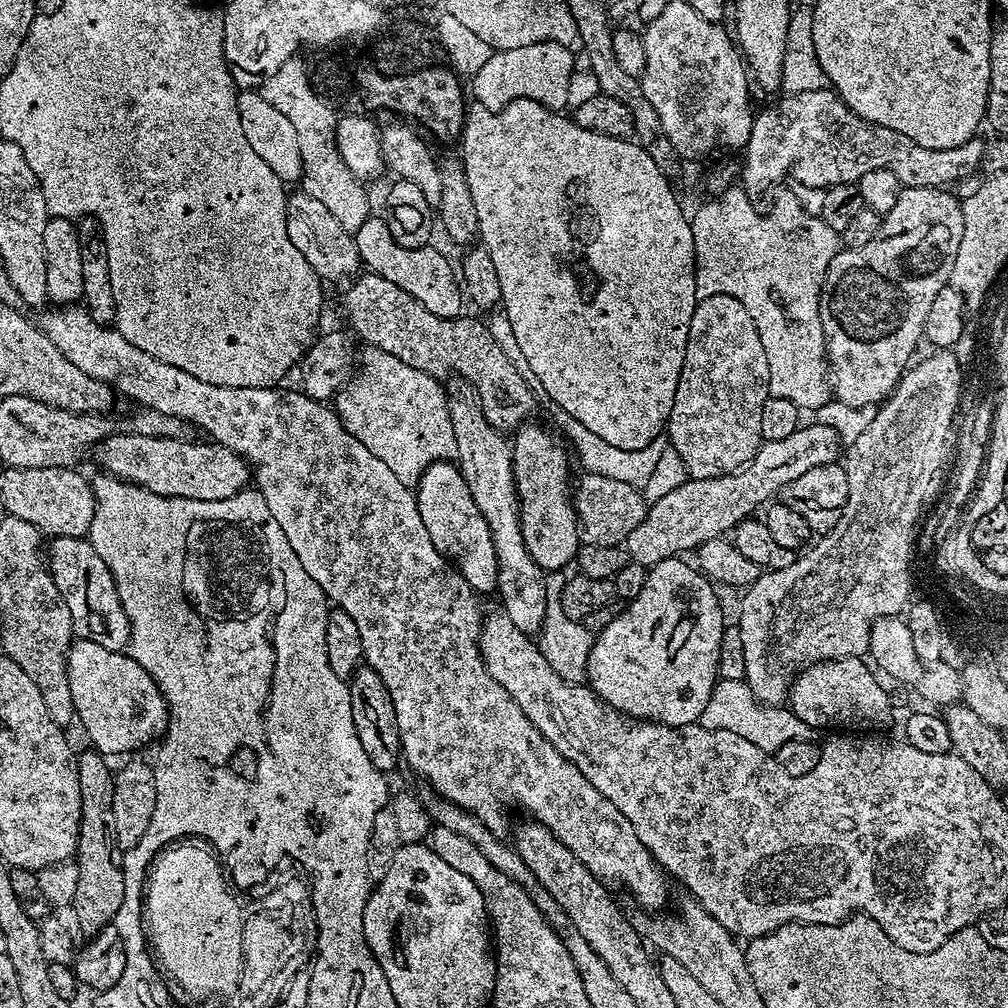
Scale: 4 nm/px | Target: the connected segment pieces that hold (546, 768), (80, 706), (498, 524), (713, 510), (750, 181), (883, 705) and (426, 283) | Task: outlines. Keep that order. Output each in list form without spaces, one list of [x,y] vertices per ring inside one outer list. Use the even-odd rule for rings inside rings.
[[[68,306],[63,310],[52,311],[56,312],[43,313],[45,316],[42,331],[50,338],[50,342],[54,342],[54,346],[58,346],[62,354],[66,354],[66,358],[70,358],[70,362],[74,362],[74,366],[78,366],[78,370],[82,370],[90,378],[98,378],[106,382],[117,393],[122,392],[129,396],[134,403],[140,404],[136,406],[141,409],[166,414],[170,418],[184,421],[185,425],[192,427],[193,424],[194,427],[201,428],[208,435],[205,437],[209,441],[226,446],[226,450],[234,450],[234,454],[241,456],[251,466],[250,472],[254,477],[255,491],[260,492],[266,506],[270,506],[270,514],[274,514],[274,522],[282,526],[282,534],[286,534],[286,542],[290,542],[294,554],[298,554],[298,562],[302,562],[302,570],[306,570],[306,574],[310,574],[310,578],[318,582],[318,586],[335,607],[350,614],[350,618],[354,618],[354,623],[358,625],[358,634],[362,634],[362,650],[367,667],[376,671],[378,678],[382,678],[382,682],[386,682],[386,690],[390,690],[390,702],[394,702],[394,718],[398,722],[403,763],[405,765],[408,763],[436,791],[437,797],[447,800],[449,804],[457,804],[465,812],[477,816],[490,831],[497,834],[504,834],[503,832],[508,828],[508,820],[504,817],[508,804],[517,804],[532,815],[529,817],[535,823],[545,824],[584,863],[586,870],[590,870],[590,874],[594,874],[608,886],[621,884],[644,907],[641,909],[656,910],[652,908],[660,908],[667,902],[669,881],[656,859],[646,850],[646,846],[642,846],[638,834],[634,834],[634,826],[630,826],[626,814],[622,814],[622,810],[618,810],[614,802],[598,794],[598,790],[594,790],[594,786],[586,782],[584,775],[566,758],[562,758],[562,754],[558,754],[554,746],[550,746],[550,742],[533,726],[530,718],[522,714],[518,702],[514,702],[514,698],[510,698],[510,694],[506,694],[506,690],[502,690],[502,686],[494,682],[490,670],[486,670],[484,659],[480,656],[482,612],[480,616],[480,604],[476,601],[479,600],[477,593],[473,592],[471,586],[464,581],[460,572],[450,567],[449,561],[445,560],[441,552],[436,549],[434,542],[430,542],[430,533],[426,530],[426,525],[422,523],[422,514],[418,514],[415,491],[402,482],[398,482],[398,477],[392,473],[390,466],[386,466],[386,462],[382,462],[382,458],[374,458],[374,454],[370,454],[370,450],[366,450],[366,446],[362,446],[358,438],[348,433],[344,429],[344,423],[327,403],[310,398],[303,390],[287,392],[284,386],[271,388],[210,386],[210,382],[202,382],[201,379],[194,378],[194,374],[186,374],[186,370],[178,370],[176,366],[170,366],[166,362],[158,362],[158,358],[146,354],[146,350],[138,350],[138,346],[126,342],[126,338],[122,338],[122,334],[115,327],[94,322],[88,309],[83,306]]]
[[[73,639],[72,647],[68,649],[68,681],[76,720],[84,727],[92,743],[89,745],[101,756],[120,756],[163,737],[164,729],[168,727],[164,695],[154,678],[150,678],[132,656],[106,650],[106,646],[98,646],[98,642]]]
[[[459,378],[449,379],[446,395],[450,422],[454,426],[454,460],[474,498],[474,506],[478,506],[482,518],[486,518],[494,542],[499,607],[508,615],[510,622],[518,626],[518,630],[529,634],[539,633],[546,614],[548,585],[545,573],[540,573],[541,565],[526,550],[526,542],[522,538],[520,498],[516,495],[516,475],[512,465],[512,445],[509,437],[504,437],[507,435],[501,429],[486,422],[486,414],[482,414],[472,384],[467,384]]]
[[[815,422],[801,426],[790,438],[766,440],[756,451],[756,456],[739,472],[728,476],[715,476],[694,480],[689,478],[678,490],[658,498],[649,507],[646,518],[628,535],[628,559],[634,564],[651,566],[668,560],[671,556],[688,554],[711,539],[727,537],[743,520],[753,515],[755,508],[763,509],[779,493],[786,482],[802,478],[814,466],[835,464],[841,459],[840,436],[830,426]]]
[[[831,87],[789,92],[781,97],[777,104],[772,104],[761,112],[759,109],[755,113],[750,138],[742,152],[742,187],[753,198],[759,198],[771,184],[776,184],[787,176],[796,184],[823,190],[833,184],[856,184],[862,174],[870,174],[870,170],[890,170],[890,174],[897,176],[898,182],[906,188],[948,188],[959,180],[966,179],[984,161],[986,144],[980,138],[962,142],[962,146],[950,146],[950,150],[930,150],[930,146],[918,146],[918,142],[906,138],[906,134],[898,134],[898,130],[890,130],[886,126],[878,126],[858,118],[858,114],[854,114],[854,110],[850,110],[850,106],[846,106],[846,102],[842,102]]]
[[[847,656],[844,659],[824,660],[801,669],[793,677],[789,688],[788,706],[814,730],[832,724],[854,726],[884,721],[890,714],[890,698],[874,676],[875,671],[864,662],[861,657]]]
[[[380,214],[369,215],[368,220],[362,222],[362,226],[358,226],[354,239],[363,267],[369,273],[386,278],[386,282],[394,282],[394,286],[418,298],[418,302],[422,302],[422,306],[426,306],[430,314],[438,314],[442,318],[461,315],[462,284],[458,279],[457,269],[438,249],[432,248],[433,246],[402,246],[392,237],[388,224]]]

